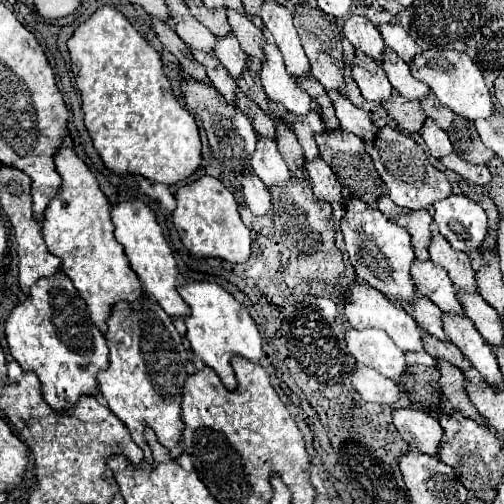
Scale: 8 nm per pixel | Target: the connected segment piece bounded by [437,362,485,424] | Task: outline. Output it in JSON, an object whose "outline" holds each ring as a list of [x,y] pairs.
{"outline":[[[437,362],[437,368],[441,372],[441,394],[445,402],[449,402],[449,408],[465,414],[465,418],[473,418],[479,424],[485,424],[485,418],[469,402],[469,396],[465,390],[465,382],[467,382],[465,374],[449,362]]]}

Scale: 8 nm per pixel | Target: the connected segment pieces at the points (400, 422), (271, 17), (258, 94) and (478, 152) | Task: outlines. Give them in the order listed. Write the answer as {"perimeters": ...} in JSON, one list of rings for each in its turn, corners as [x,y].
{"perimeters":[[[[401,408],[393,412],[393,424],[411,450],[439,456],[439,444],[445,432],[437,418],[415,408]]],[[[265,2],[261,8],[261,18],[285,58],[287,72],[295,80],[309,76],[311,66],[309,66],[307,54],[301,46],[301,40],[297,36],[297,30],[293,26],[293,14],[285,6],[279,6],[275,2]]],[[[249,56],[249,68],[247,68],[249,74],[241,76],[237,82],[239,82],[239,88],[245,92],[245,96],[249,96],[253,102],[271,102],[265,94],[263,94],[263,86],[261,86],[261,78],[259,78],[259,72],[261,72],[261,62],[257,58],[251,58]]],[[[455,116],[451,128],[449,128],[449,138],[453,142],[453,148],[457,152],[459,158],[463,158],[465,162],[471,162],[471,164],[489,164],[495,154],[483,146],[473,122],[461,118],[461,116]]]]}

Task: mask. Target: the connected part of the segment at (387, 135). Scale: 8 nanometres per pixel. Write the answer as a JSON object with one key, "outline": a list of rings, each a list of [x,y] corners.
{"outline":[[[391,126],[377,130],[377,138],[375,138],[373,148],[369,148],[369,154],[375,162],[377,172],[381,174],[381,180],[389,188],[391,200],[397,206],[411,208],[411,210],[431,208],[433,202],[451,194],[451,182],[447,180],[447,176],[441,170],[437,170],[431,164],[427,152],[411,136],[405,136],[403,132],[395,130]]]}

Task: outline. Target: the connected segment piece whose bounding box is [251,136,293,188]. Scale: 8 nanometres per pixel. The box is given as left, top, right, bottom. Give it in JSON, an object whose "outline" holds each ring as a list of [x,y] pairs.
{"outline":[[[261,136],[257,142],[257,150],[251,158],[251,168],[267,188],[269,188],[269,184],[285,184],[293,178],[293,174],[289,172],[289,168],[285,166],[285,162],[277,150],[277,144],[273,140],[267,140]]]}

